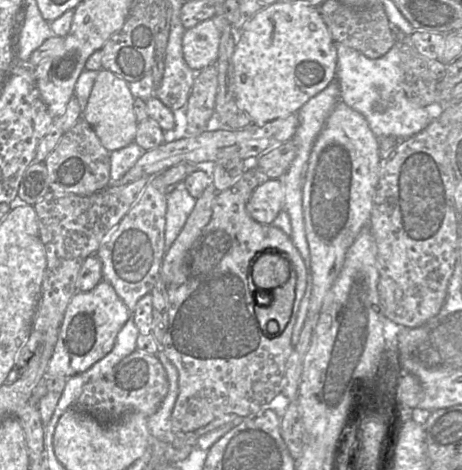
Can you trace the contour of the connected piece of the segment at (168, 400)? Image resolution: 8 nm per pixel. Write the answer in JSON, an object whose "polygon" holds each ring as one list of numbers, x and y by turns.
{"polygon":[[161,352,155,354,163,364,169,382,169,391,158,410,147,418,149,432,152,437,171,444,175,433,171,426,171,413,178,395,178,371]]}

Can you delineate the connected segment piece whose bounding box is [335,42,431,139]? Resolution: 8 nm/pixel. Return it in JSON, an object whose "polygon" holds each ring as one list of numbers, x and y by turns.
{"polygon":[[335,42,335,47,337,50,335,80,339,84,340,98,364,116,377,138,394,136,407,139,430,124,431,116,426,107,414,104,406,96,396,43,387,53,376,59,369,59,361,52,338,42]]}

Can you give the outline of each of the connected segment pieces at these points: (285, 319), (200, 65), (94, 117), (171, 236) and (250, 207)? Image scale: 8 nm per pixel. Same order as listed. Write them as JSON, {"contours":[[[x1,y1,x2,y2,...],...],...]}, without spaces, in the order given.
{"contours":[[[293,271,289,280,282,286,260,293,258,317,262,329,271,321,277,322,276,329,283,331,290,320,295,301,296,274]],[[212,19,186,29,182,39,183,56,188,66,199,71,218,58,220,32]],[[103,68,98,71,82,117,94,129,102,145,111,152,135,140,138,121,133,110,134,98,129,82]],[[184,181,180,182,167,196,165,250,169,250,183,229,190,213,194,209,196,199,188,192]],[[268,179,253,191,246,204,246,210,255,221,271,224,283,210,284,200,284,190,280,180]]]}

